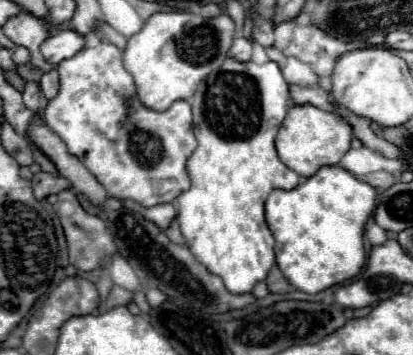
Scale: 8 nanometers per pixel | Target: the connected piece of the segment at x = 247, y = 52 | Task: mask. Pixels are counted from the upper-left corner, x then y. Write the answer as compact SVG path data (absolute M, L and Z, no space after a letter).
M235 37L229 53L237 61L249 61L251 59L251 49L253 49L253 43L247 37Z

